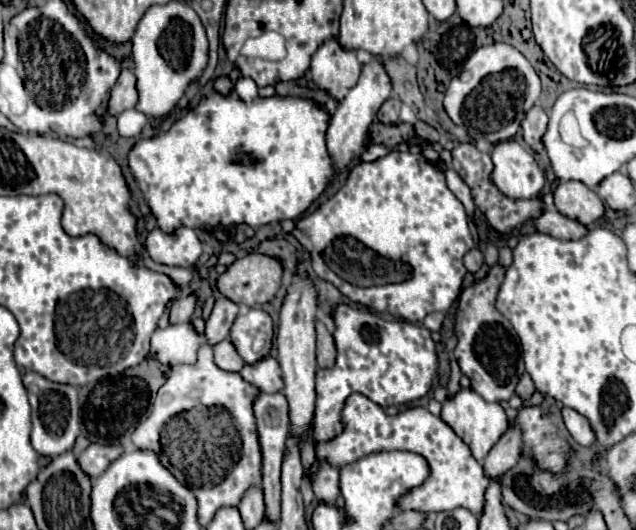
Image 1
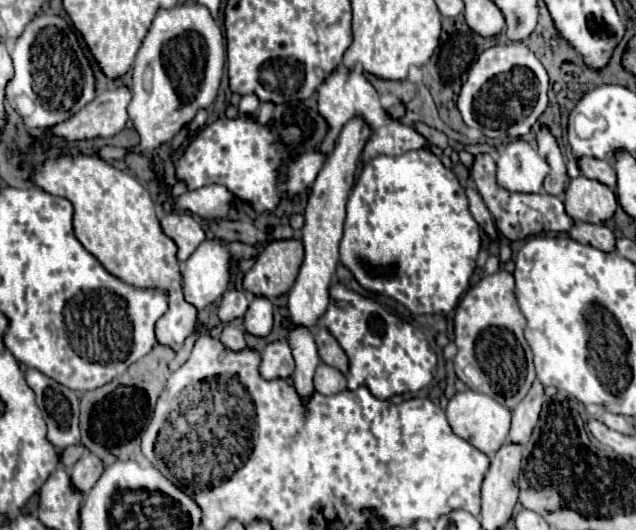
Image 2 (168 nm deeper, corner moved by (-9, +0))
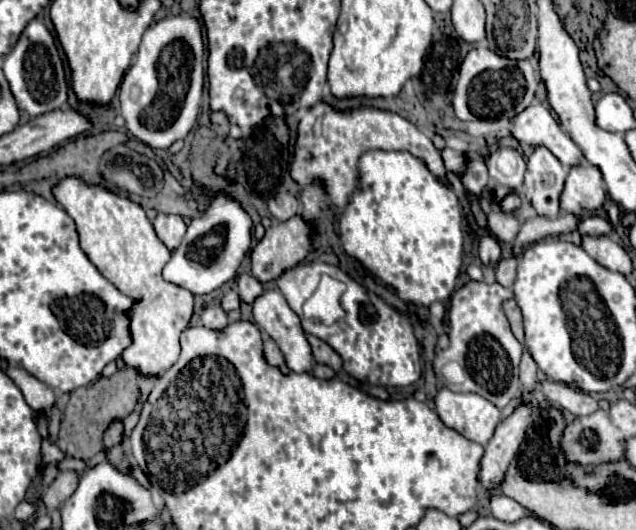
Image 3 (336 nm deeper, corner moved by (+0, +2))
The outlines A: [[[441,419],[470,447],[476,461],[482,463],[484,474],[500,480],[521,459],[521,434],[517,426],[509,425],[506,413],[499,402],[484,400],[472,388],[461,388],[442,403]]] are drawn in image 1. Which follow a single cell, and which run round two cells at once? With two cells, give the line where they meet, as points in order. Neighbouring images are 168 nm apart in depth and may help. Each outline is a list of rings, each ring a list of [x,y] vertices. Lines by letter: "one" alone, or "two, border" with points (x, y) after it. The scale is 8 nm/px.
A: two, border (510, 425), (491, 447), (482, 459), (482, 462)

